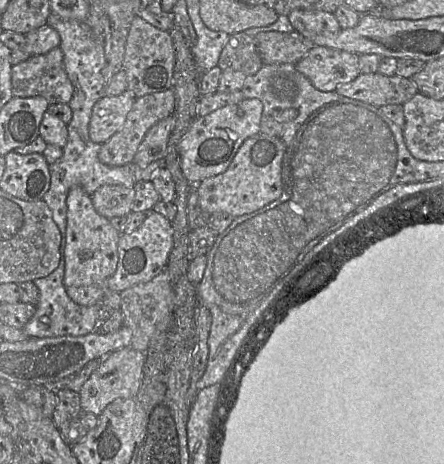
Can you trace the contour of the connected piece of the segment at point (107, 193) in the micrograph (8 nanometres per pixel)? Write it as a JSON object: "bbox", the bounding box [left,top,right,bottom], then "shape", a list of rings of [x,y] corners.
{"bbox":[91,185,134,220],"shape":[[[103,185],[91,195],[97,213],[109,220],[113,217],[128,216],[134,197],[134,188],[122,185]]]}

